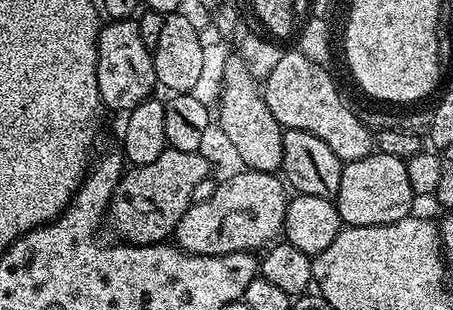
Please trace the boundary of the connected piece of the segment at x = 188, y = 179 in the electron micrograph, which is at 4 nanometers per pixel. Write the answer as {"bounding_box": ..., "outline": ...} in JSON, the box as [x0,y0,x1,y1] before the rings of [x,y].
{"bounding_box":[106,148,210,246],"outline":[[[165,148],[162,156],[151,164],[132,166],[125,169],[120,176],[120,183],[114,188],[112,198],[108,202],[106,211],[107,221],[112,221],[112,230],[117,234],[117,239],[133,246],[154,246],[163,243],[163,238],[171,239],[176,232],[178,220],[192,207],[192,197],[194,188],[201,180],[206,180],[210,176],[208,162],[200,152],[178,152],[171,148]]]}

